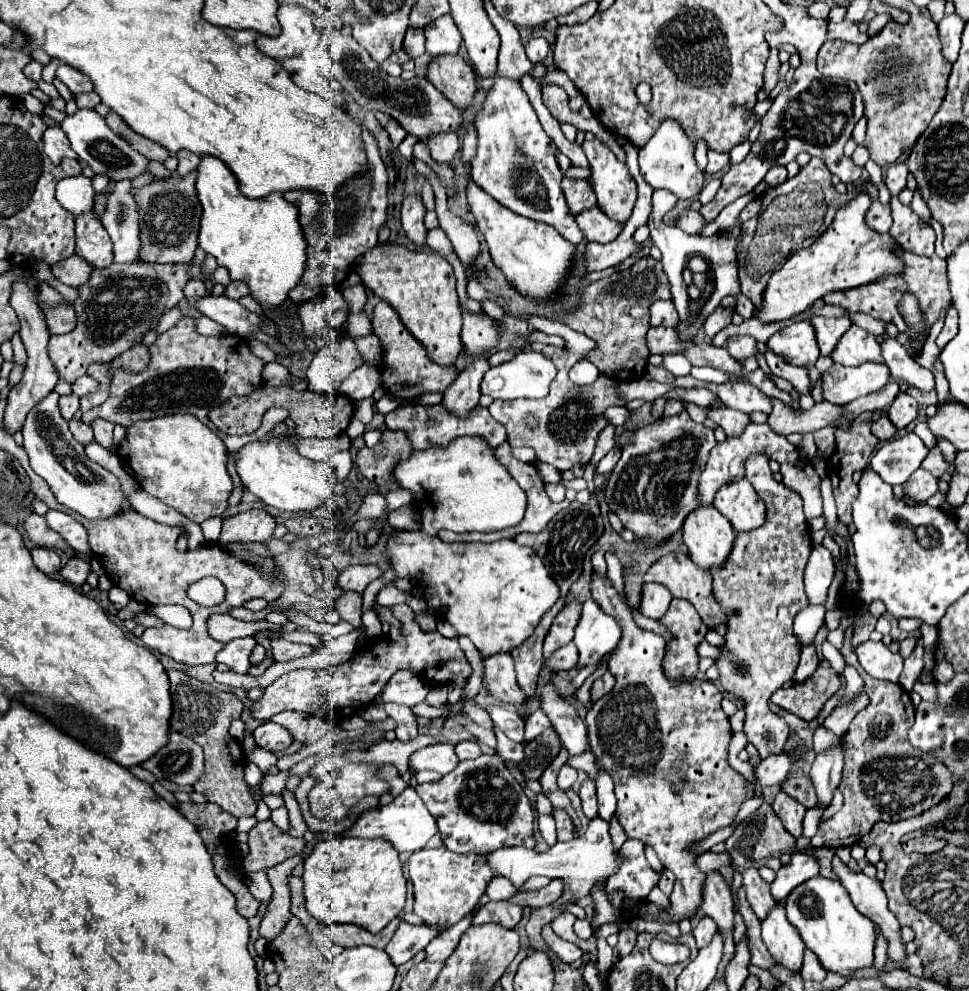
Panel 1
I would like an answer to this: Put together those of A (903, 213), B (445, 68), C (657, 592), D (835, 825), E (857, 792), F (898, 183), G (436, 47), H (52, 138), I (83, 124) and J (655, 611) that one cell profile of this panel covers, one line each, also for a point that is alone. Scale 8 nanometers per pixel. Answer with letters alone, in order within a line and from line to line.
A
B
C J
D E
F
G
H
I

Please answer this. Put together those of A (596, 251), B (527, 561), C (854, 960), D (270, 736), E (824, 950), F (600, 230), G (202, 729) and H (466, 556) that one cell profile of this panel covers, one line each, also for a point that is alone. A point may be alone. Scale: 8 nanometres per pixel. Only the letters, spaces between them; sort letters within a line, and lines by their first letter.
A
B H
C E
D
F
G

